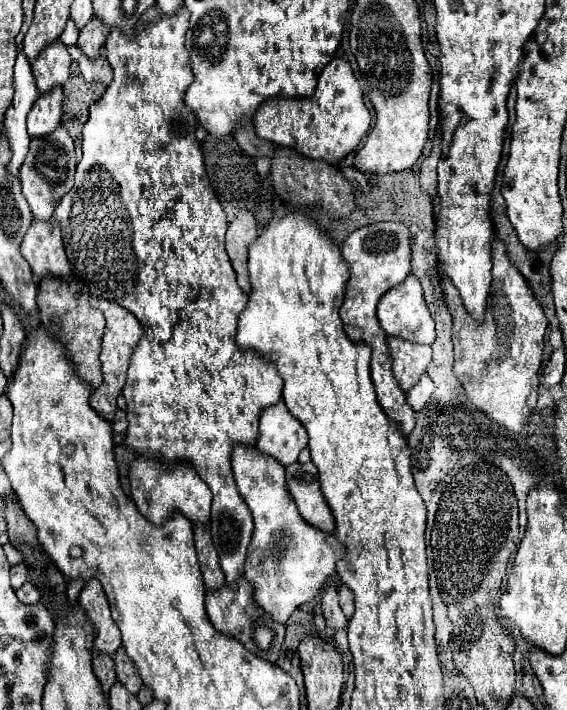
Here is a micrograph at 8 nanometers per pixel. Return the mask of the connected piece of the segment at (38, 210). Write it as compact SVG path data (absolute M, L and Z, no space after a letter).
M59 126L51 136L33 138L29 146L29 154L21 166L19 180L23 184L23 196L31 204L33 216L37 220L49 220L55 210L55 202L65 196L73 188L75 176L75 146L71 136L63 126Z

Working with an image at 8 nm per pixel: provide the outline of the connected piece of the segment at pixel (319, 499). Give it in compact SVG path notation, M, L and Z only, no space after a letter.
M293 462L291 466L287 466L287 484L289 484L291 496L297 502L301 516L311 526L327 534L333 534L335 520L333 520L327 500L323 500L325 496L317 480L317 466L313 462L307 462L307 464Z

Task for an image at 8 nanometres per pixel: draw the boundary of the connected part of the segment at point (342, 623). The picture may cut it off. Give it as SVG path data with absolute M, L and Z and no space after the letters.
M327 588L327 590L323 592L321 604L323 604L323 616L325 616L325 620L327 620L327 626L329 626L333 632L347 630L349 622L347 622L347 618L343 616L343 612L341 612L341 608L339 608L337 590L335 590L335 588Z

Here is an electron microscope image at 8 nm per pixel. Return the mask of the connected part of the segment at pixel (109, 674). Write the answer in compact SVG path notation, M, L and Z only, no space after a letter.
M93 652L91 658L93 658L93 674L97 676L103 692L109 694L109 688L117 682L113 658L109 654L99 654L99 652Z

